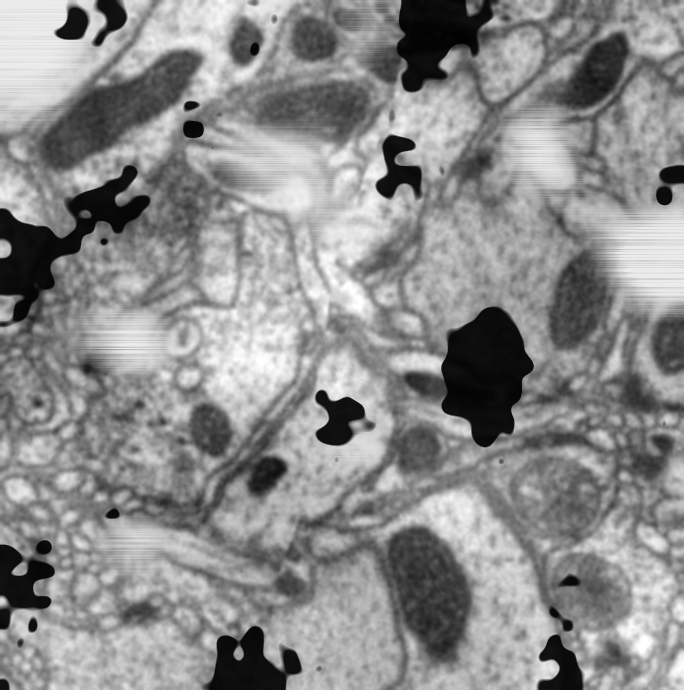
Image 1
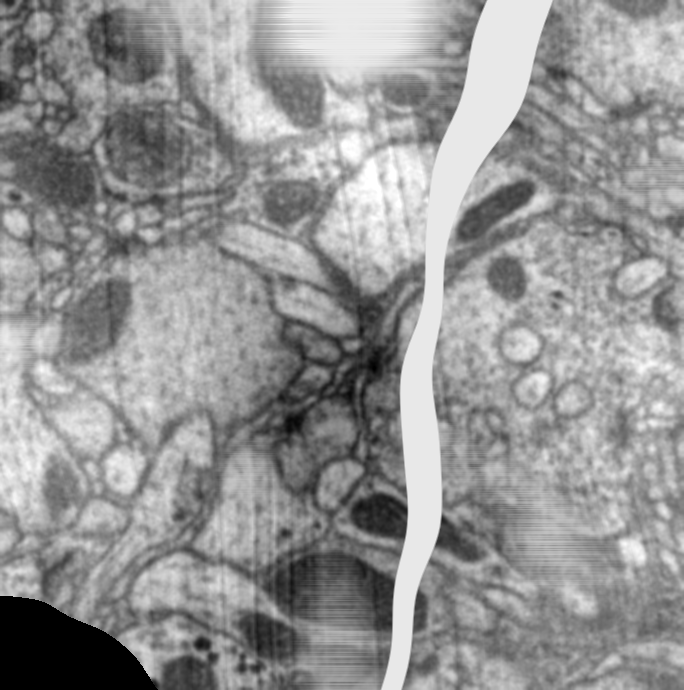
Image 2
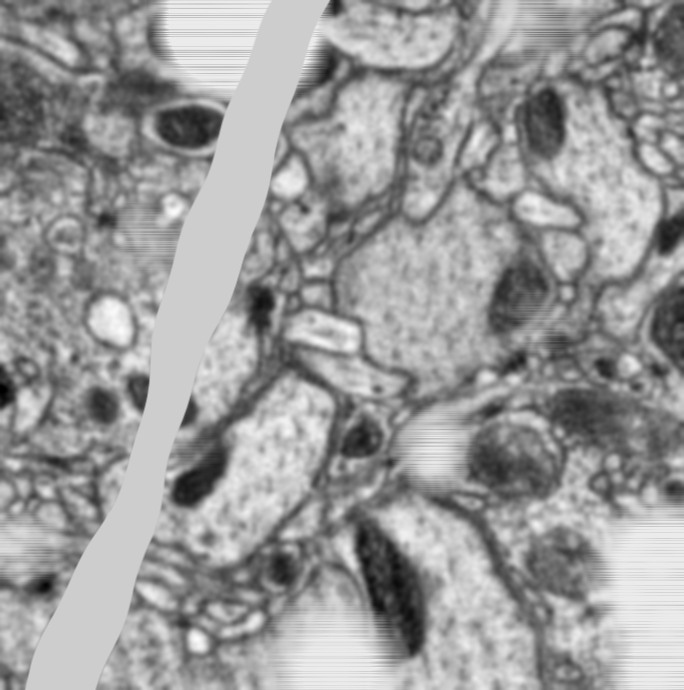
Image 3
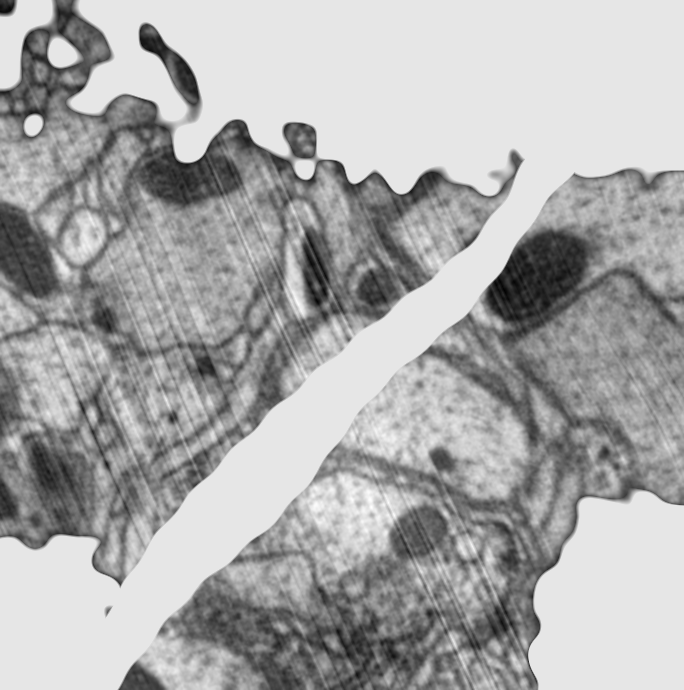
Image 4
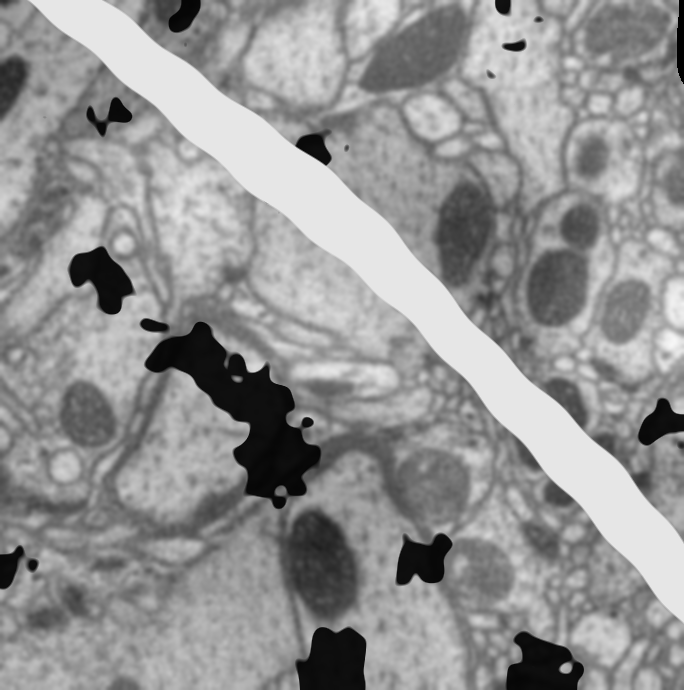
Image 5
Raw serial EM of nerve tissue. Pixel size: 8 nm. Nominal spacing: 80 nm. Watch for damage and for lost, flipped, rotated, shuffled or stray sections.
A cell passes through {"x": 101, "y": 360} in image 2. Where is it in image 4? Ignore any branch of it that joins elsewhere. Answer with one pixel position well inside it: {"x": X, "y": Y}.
{"x": 203, "y": 235}

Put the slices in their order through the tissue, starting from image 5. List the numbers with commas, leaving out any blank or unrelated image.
5, 4, 1, 2, 3

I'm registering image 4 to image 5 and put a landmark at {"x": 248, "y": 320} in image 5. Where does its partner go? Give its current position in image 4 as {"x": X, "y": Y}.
{"x": 251, "y": 344}

